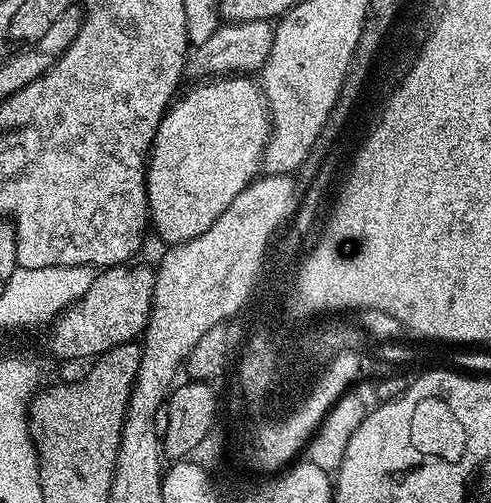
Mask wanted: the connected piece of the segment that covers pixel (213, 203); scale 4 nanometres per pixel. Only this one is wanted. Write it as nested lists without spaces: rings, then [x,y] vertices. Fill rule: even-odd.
[[[242,73],[225,77],[210,77],[198,81],[191,91],[183,90],[167,107],[154,134],[154,144],[146,165],[146,206],[152,231],[166,245],[192,241],[208,229],[249,183],[259,178],[266,142],[270,140],[272,124],[270,109],[261,86]]]

